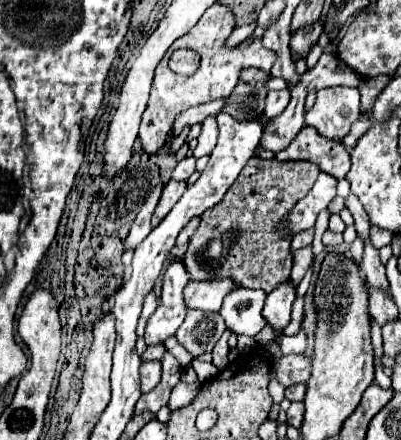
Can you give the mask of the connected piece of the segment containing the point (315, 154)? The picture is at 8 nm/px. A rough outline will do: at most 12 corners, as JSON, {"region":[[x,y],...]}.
{"region":[[304,127],[276,153],[278,161],[312,161],[346,177],[350,155],[342,141]]}

